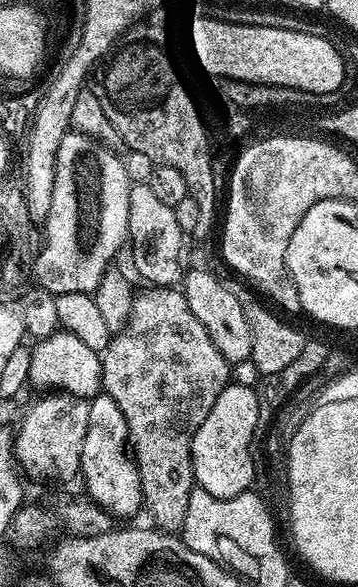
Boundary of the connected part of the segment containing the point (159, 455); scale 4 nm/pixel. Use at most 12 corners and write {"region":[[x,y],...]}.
{"region":[[140,289],[101,351],[143,505],[182,531],[191,441],[232,363],[182,289]]}

